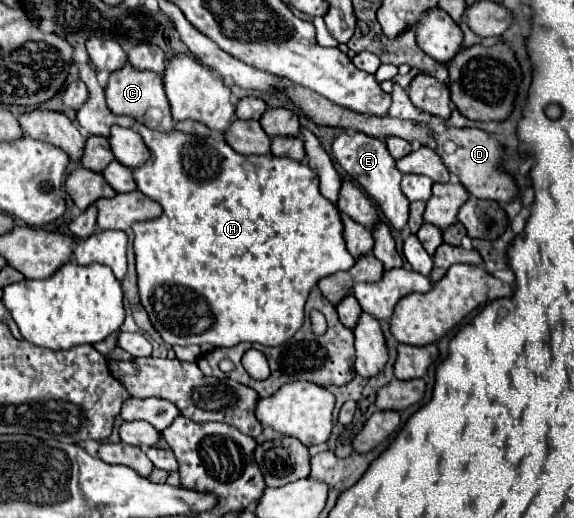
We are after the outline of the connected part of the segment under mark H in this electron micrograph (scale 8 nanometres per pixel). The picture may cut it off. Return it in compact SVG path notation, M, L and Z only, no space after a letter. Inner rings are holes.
M139 128L145 144L151 150L151 160L135 168L135 182L139 190L151 200L163 206L163 214L155 220L133 224L135 232L135 258L137 258L137 276L139 276L139 296L141 304L149 312L149 318L161 338L171 346L189 346L189 344L211 344L211 346L235 346L239 342L259 342L263 346L281 346L287 342L305 320L305 302L309 292L319 284L321 278L335 274L339 270L351 270L355 266L355 258L349 254L343 240L343 220L341 212L333 202L327 202L323 194L319 194L319 178L311 172L307 164L299 164L291 158L277 158L273 154L267 156L241 156L237 154L223 138L197 138L183 132L173 130L171 134L161 134L157 130Z

